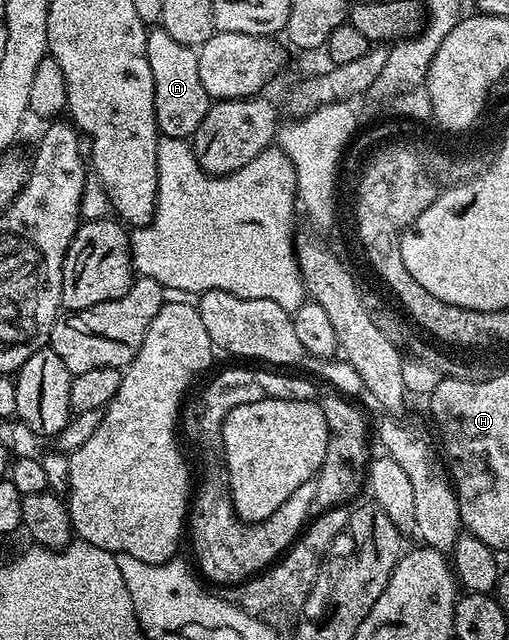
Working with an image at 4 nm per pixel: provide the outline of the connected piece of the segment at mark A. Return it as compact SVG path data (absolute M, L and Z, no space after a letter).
M160 26L150 29L146 36L147 60L151 65L152 80L155 84L158 133L164 139L188 139L199 128L213 103L200 81L197 53L177 42Z

